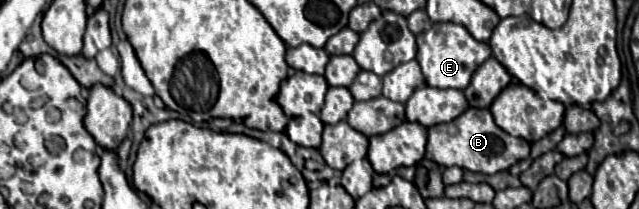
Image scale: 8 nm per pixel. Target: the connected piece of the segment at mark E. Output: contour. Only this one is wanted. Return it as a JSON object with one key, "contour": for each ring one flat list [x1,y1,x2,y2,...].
{"contour":[[435,23,429,31,417,35,417,63,421,65,425,83,439,89,465,89,473,71,491,55,487,43,479,43,471,33,457,23]]}

